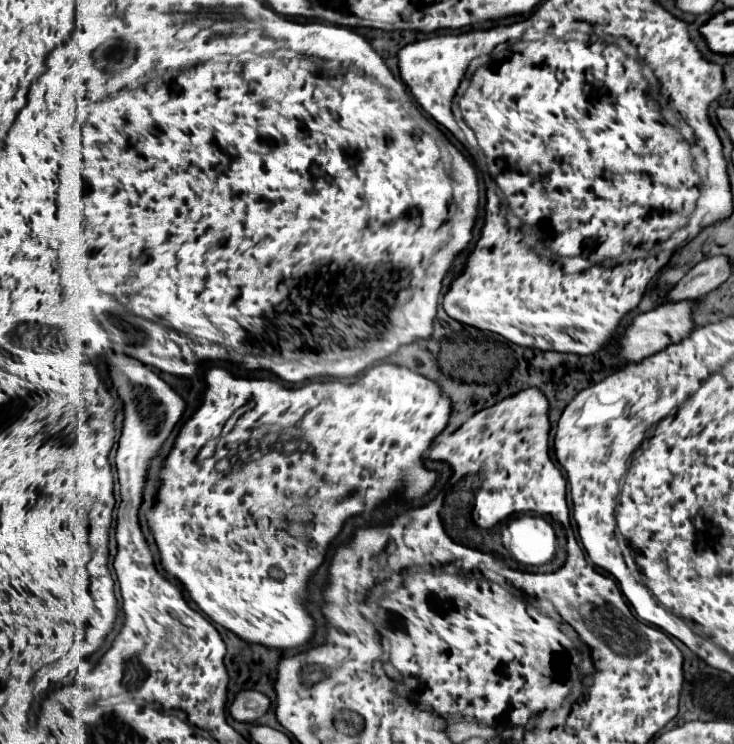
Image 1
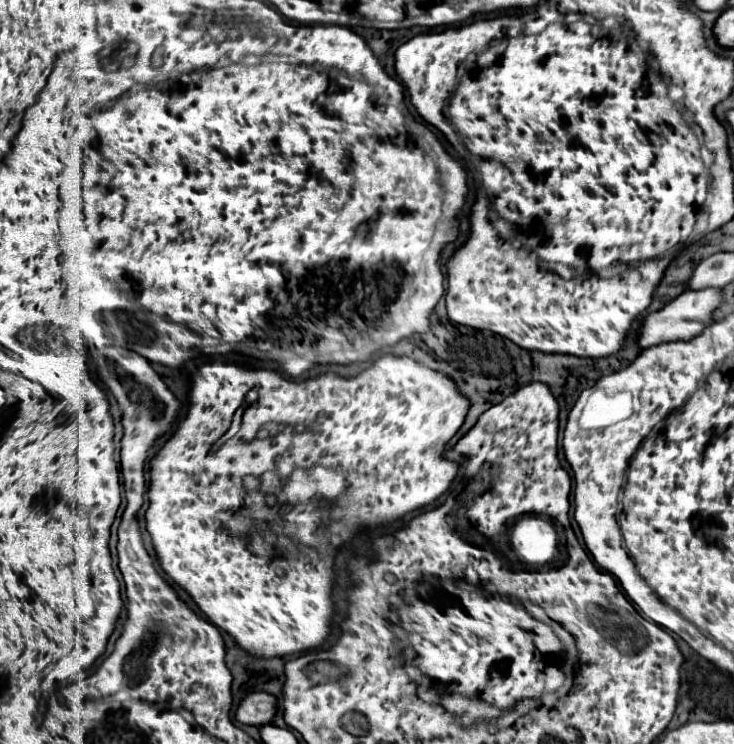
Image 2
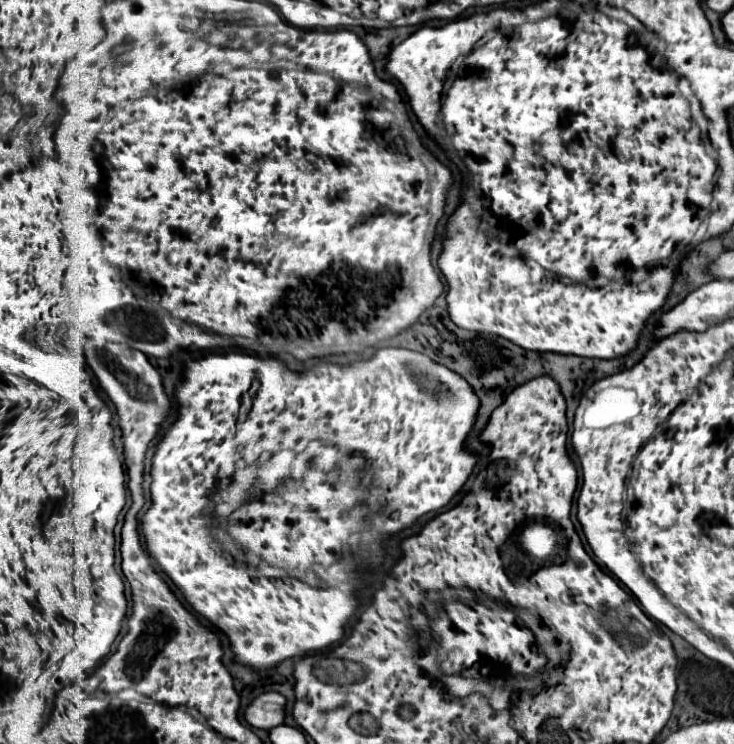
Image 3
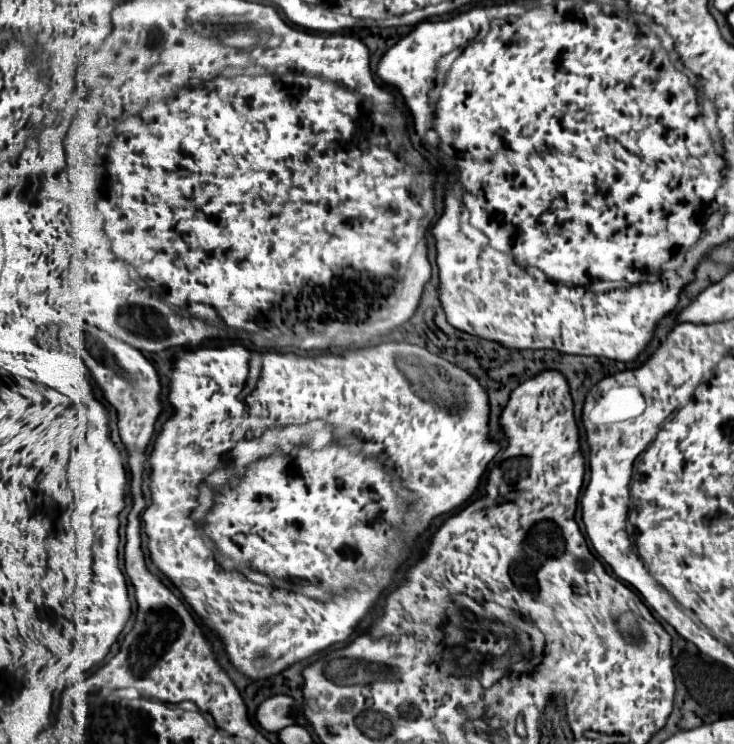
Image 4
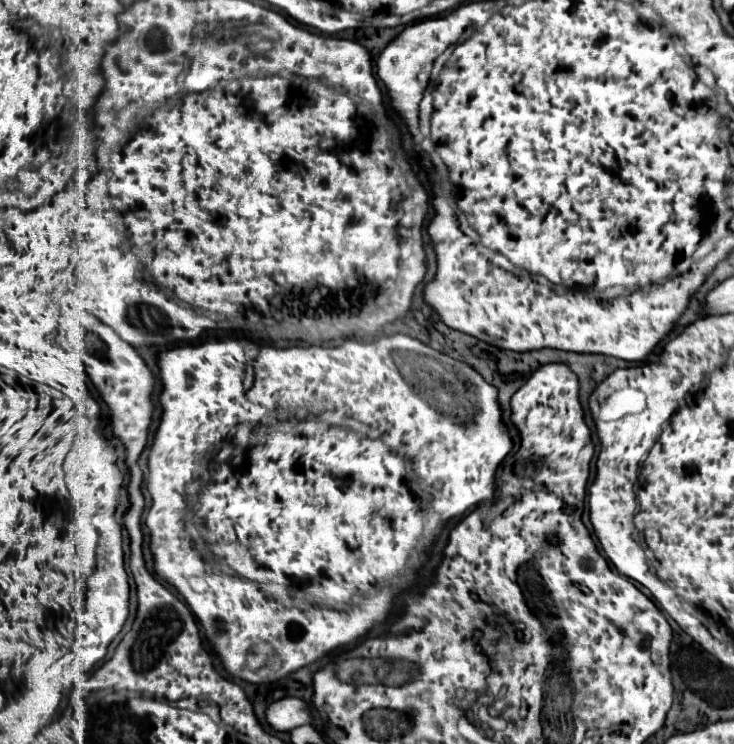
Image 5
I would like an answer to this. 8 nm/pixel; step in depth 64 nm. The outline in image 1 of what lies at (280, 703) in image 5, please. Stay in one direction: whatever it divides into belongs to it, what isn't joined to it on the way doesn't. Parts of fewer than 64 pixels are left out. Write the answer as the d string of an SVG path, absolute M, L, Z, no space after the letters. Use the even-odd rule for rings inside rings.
M240 690L230 704L230 714L238 722L250 724L258 720L268 710L268 706L270 706L270 700L264 694L256 690Z

